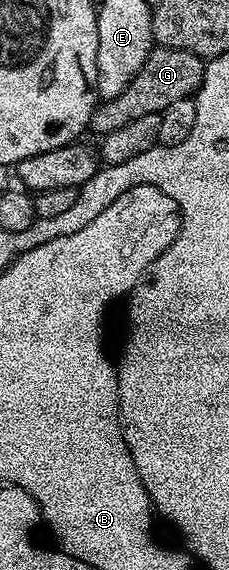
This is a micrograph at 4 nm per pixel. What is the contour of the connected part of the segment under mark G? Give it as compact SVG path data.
M152 47L149 58L145 58L145 66L141 66L133 82L129 82L129 86L125 86L125 90L121 90L117 98L96 103L95 113L91 115L90 131L95 131L96 137L102 138L144 114L164 112L166 108L173 106L173 102L194 97L203 84L204 67L204 57L192 52L180 48Z

